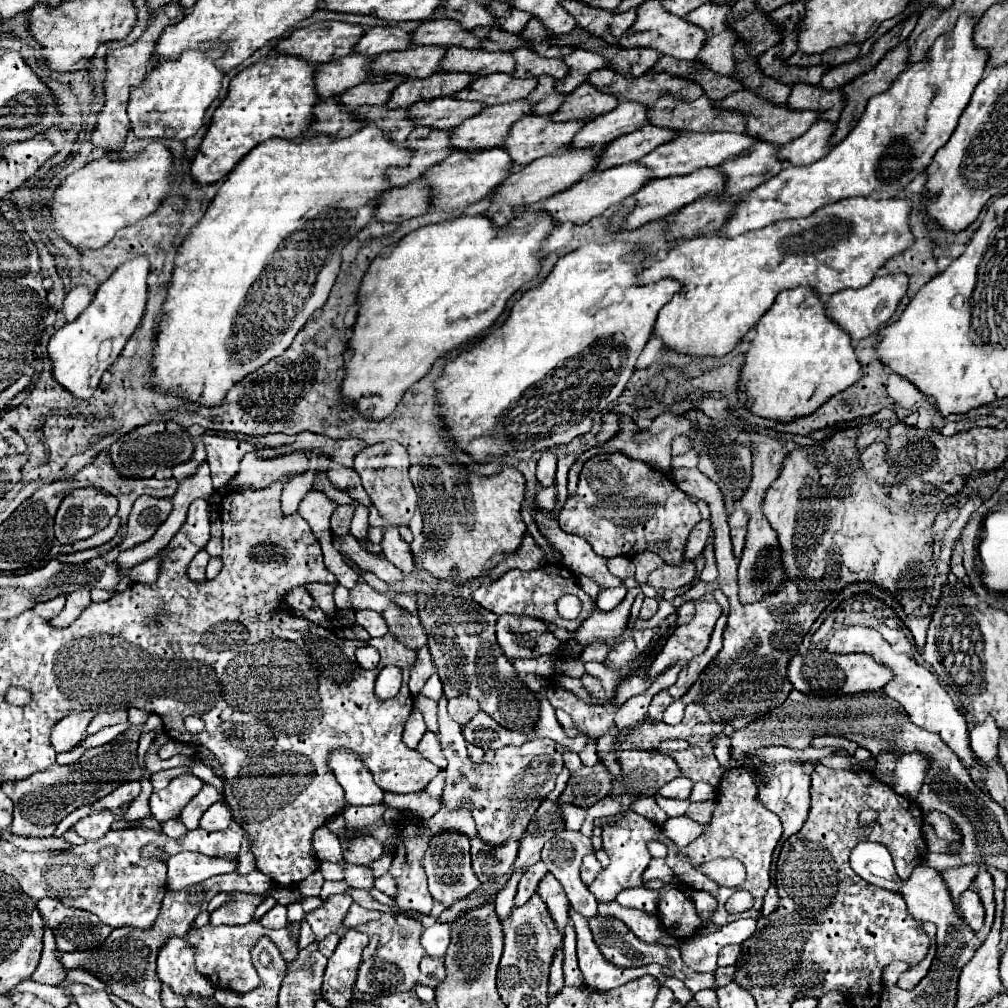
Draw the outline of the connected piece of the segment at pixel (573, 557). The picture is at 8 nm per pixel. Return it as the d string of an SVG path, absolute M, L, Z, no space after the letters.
M533 510L533 518L541 530L541 534L563 554L563 564L573 574L585 574L597 582L599 588L617 588L623 586L623 580L613 576L607 570L607 558L597 556L591 546L573 534L563 534L557 520L549 518L551 514L543 514Z

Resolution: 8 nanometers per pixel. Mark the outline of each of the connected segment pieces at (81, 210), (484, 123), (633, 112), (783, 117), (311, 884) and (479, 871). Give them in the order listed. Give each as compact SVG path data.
M153 140L145 152L141 152L137 158L133 160L113 160L103 156L101 160L93 160L87 166L81 168L81 172L73 172L69 174L55 190L55 194L47 200L47 206L51 208L51 218L53 218L53 232L61 238L65 238L71 246L75 246L77 250L97 250L103 248L105 244L109 244L113 240L113 236L117 234L117 230L121 230L121 226L129 226L135 224L137 220L147 218L147 214L153 214L161 200L165 198L165 194L171 188L171 168L173 168L173 160L169 150L159 144L157 140Z
M527 100L511 102L507 106L485 106L479 114L451 130L451 148L465 152L497 148L511 130L511 124L527 116L529 110L531 106Z
M619 102L617 108L599 118L591 118L567 144L569 148L583 150L597 144L609 144L615 138L639 130L647 124L645 106L639 102Z
M739 90L739 92L727 96L725 100L717 100L713 106L723 108L723 110L741 112L745 116L745 132L747 134L751 134L757 140L763 140L763 142L769 142L769 144L779 144L779 146L799 138L817 120L815 114L811 114L809 110L807 112L791 112L785 106L775 106L775 104L765 102L763 98L759 98L751 90Z
M317 870L317 872L313 872L311 876L307 876L305 880L301 881L298 884L298 889L304 896L318 897L323 882L325 882L325 878L323 878L323 874Z
M473 838L471 858L473 858L473 872L477 874L479 882L491 882L501 874L511 874L511 866L517 858L517 852L519 852L519 844L507 842L503 850L495 850L495 854L491 854L491 850L487 850L487 846L479 842L479 838Z

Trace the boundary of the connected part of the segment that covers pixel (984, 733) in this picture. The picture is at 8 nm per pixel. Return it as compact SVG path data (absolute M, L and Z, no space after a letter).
M987 718L985 724L977 724L969 734L971 734L971 748L985 766L989 766L999 758L997 744L999 744L1001 732L995 726L993 718Z

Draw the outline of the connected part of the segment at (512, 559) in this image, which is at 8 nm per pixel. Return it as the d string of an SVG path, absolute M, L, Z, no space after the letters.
M525 534L521 550L517 550L515 554L509 554L503 562L499 562L489 572L489 580L499 578L505 570L520 569L529 571L541 568L543 564L545 564L545 552L543 552L543 548L535 544L535 540L531 538L531 534Z

